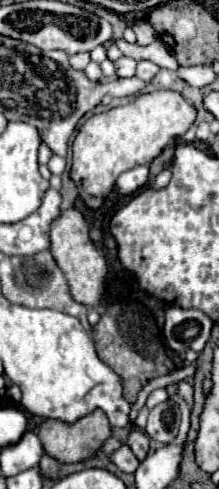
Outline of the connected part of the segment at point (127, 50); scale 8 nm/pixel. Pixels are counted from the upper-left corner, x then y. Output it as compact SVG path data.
M120 39L120 51L122 55L126 57L132 57L136 61L150 60L164 67L164 69L170 69L170 71L178 71L178 61L176 57L172 55L172 51L164 45L164 42L161 39L157 39L148 46L140 46L131 43L126 43L124 39Z

